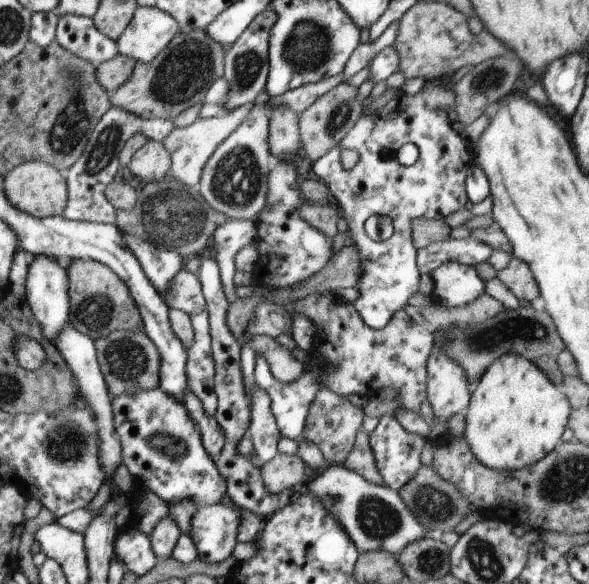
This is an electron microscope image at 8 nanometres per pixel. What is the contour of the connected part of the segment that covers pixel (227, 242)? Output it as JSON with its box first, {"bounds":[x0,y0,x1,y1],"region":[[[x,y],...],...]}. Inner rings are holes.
{"bounds":[209,219,256,302],"region":[[[230,219],[215,227],[209,245],[215,249],[213,259],[217,262],[223,293],[228,302],[235,301],[233,276],[234,255],[243,247],[255,244],[256,225],[254,220]]]}

